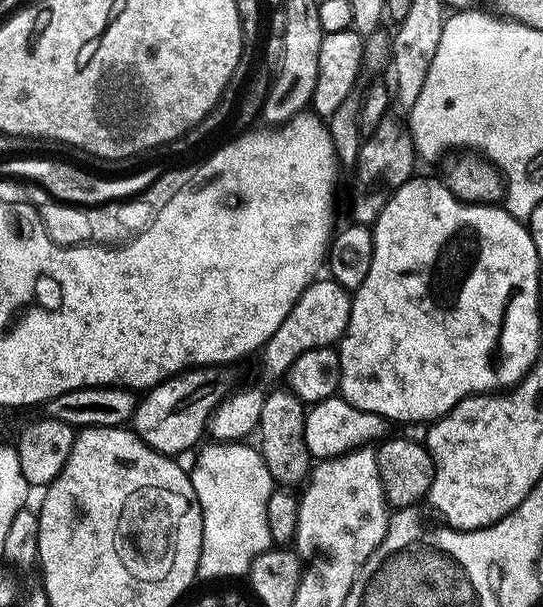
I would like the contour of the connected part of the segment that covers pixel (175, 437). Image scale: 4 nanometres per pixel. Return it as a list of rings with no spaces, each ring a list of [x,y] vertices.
[[[195,366],[187,371],[171,376],[163,384],[149,389],[146,396],[137,401],[133,431],[141,440],[157,452],[174,458],[178,452],[195,447],[202,432],[207,431],[208,421],[222,400],[231,395],[234,376],[226,366]]]

